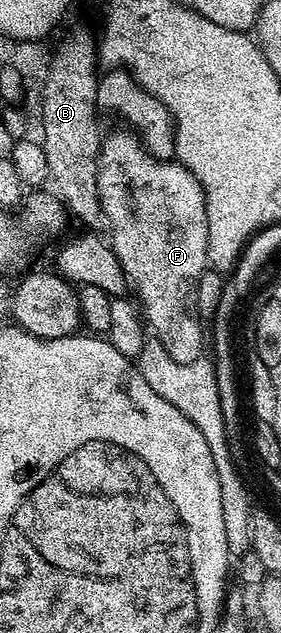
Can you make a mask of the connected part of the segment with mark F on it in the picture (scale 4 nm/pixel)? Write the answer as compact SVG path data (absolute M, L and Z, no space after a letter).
M122 130L102 141L97 170L97 190L100 210L105 224L111 227L109 243L123 267L130 287L139 295L145 324L154 339L161 341L170 358L178 364L189 364L202 357L203 324L196 307L195 291L201 274L208 271L207 243L209 222L207 221L207 199L203 184L184 164L175 160L159 160L148 154L143 141L131 130Z

